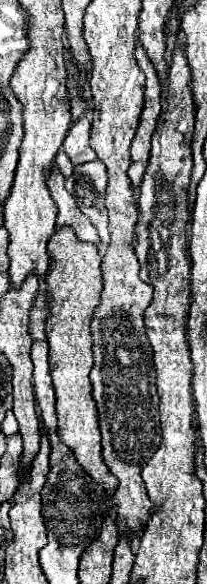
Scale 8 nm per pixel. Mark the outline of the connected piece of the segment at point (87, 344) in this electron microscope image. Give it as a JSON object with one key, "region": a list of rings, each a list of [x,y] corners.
{"region":[[[70,227],[58,229],[52,239],[48,241],[48,253],[50,253],[50,269],[56,273],[46,275],[46,285],[48,285],[48,303],[50,303],[50,317],[46,323],[46,339],[50,345],[50,375],[56,391],[56,413],[58,413],[58,435],[64,445],[70,447],[74,453],[76,461],[84,467],[84,471],[94,479],[94,483],[102,489],[104,495],[112,495],[116,489],[118,479],[108,471],[108,467],[102,461],[102,447],[100,447],[100,429],[98,429],[98,411],[96,403],[92,399],[92,383],[90,383],[90,369],[92,369],[92,337],[90,337],[90,321],[92,313],[100,301],[100,291],[102,291],[102,271],[100,263],[102,257],[98,249],[92,243],[84,243],[76,239],[74,231]]]}

